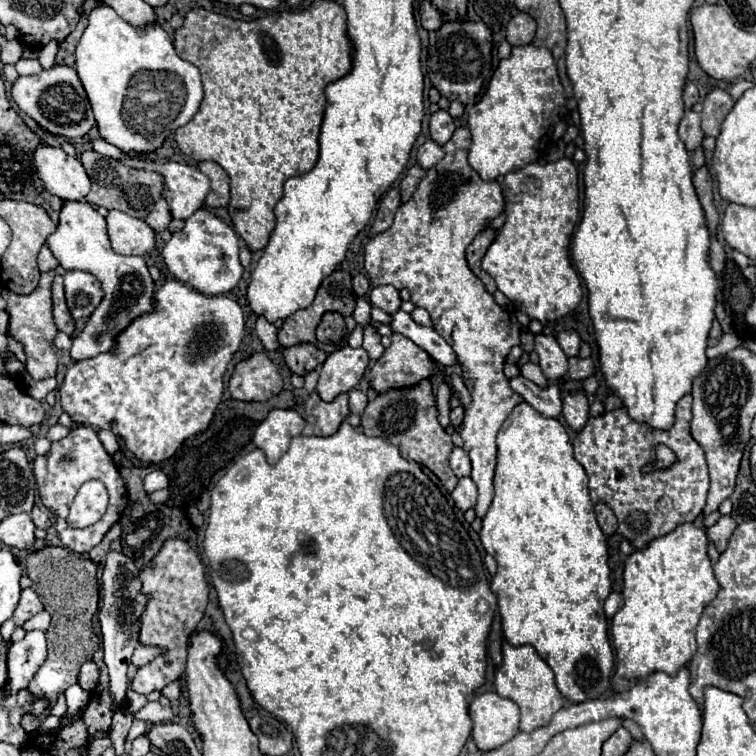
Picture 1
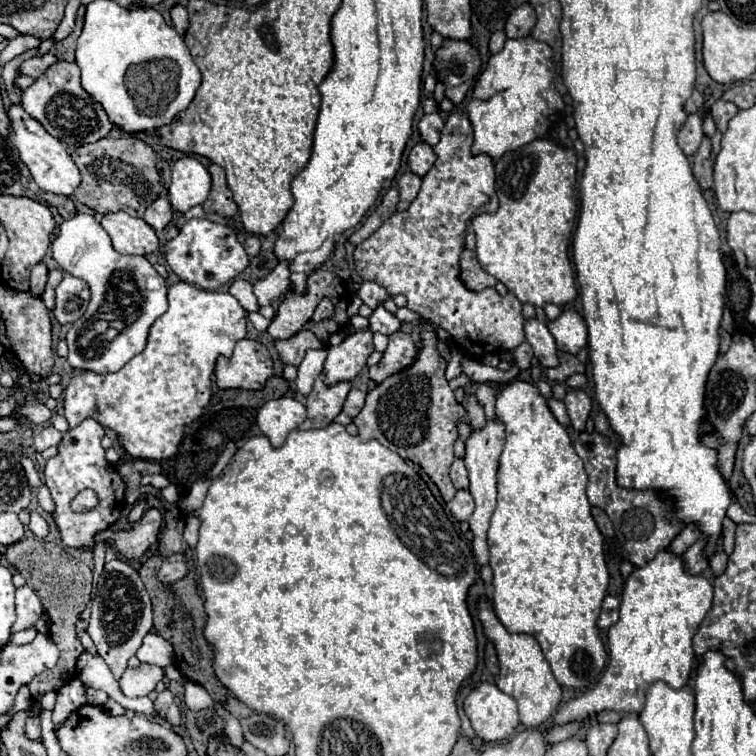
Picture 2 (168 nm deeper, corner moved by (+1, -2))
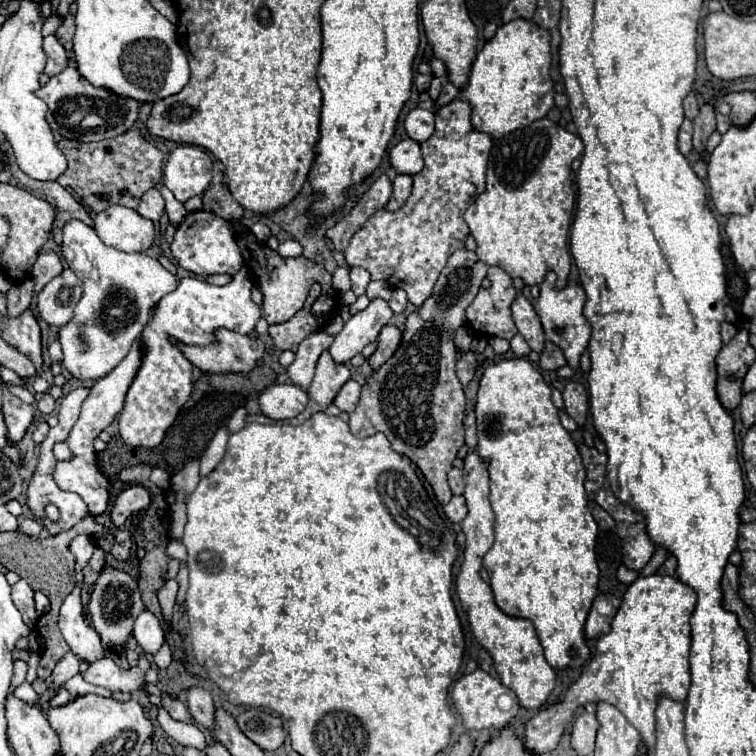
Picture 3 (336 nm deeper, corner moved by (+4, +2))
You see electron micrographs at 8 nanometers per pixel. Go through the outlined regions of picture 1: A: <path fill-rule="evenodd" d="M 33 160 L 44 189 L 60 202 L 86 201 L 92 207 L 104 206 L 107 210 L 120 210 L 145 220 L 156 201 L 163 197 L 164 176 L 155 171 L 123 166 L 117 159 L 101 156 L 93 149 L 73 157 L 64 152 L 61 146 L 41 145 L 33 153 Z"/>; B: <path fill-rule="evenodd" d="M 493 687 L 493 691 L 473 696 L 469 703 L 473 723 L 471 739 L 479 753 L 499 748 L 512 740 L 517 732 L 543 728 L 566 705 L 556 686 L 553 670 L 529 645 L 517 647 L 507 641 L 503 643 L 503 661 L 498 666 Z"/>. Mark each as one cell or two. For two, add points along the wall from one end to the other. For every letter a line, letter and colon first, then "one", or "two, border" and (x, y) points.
A: two, border (79, 157), (80, 163), (90, 181), (90, 188), (85, 195), (85, 200)
B: two, border (493, 690), (511, 699), (516, 704), (520, 714), (518, 724), (520, 730)

